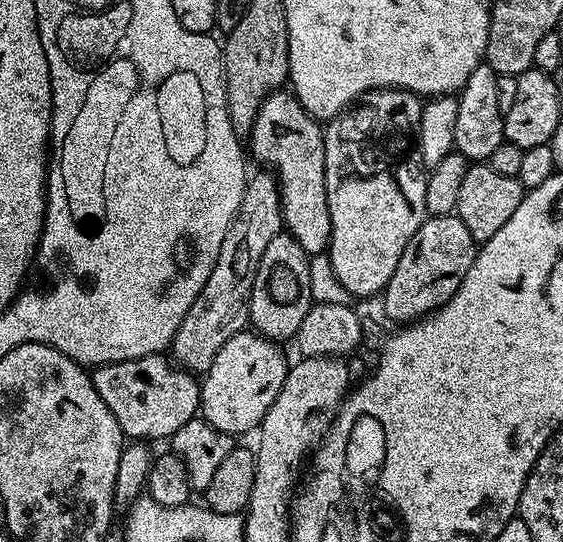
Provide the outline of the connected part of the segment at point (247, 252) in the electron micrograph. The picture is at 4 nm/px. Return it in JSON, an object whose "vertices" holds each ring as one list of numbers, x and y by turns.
{"vertices":[[271,172,253,173,244,186,242,204,238,204,238,212,226,232,226,240,222,240,222,249,218,251,218,260,214,260,214,272,210,272,210,280,198,292,194,304,186,312,182,324,178,324,178,332,174,332,174,340,170,347,170,357,177,366,183,366,189,372,203,372,214,364,214,356,222,352,222,344,230,340,230,336,240,334,249,325,248,313,254,288,254,276,258,276,258,264,262,264,262,252,266,252,270,240,282,232,284,213,280,207,280,183]]}

